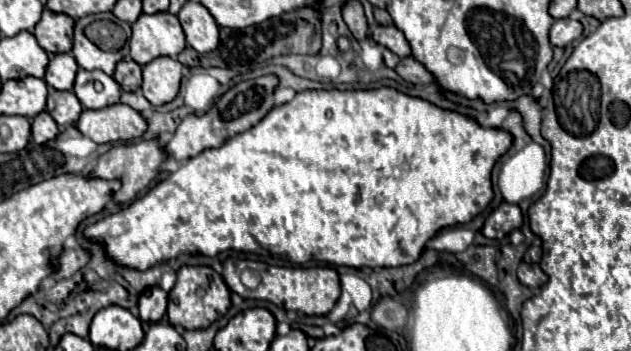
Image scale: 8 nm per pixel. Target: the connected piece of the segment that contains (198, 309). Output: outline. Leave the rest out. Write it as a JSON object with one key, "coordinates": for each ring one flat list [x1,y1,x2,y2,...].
{"coordinates":[[183,265,177,271,177,283,169,291,167,317,171,325,181,325,183,329,203,329,227,313,231,305,231,291,223,277,205,265]]}

